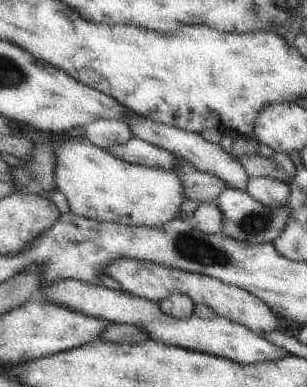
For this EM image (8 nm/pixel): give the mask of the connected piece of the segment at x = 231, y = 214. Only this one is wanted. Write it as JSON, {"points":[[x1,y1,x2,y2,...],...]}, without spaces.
{"points":[[225,188,218,194,217,200,214,200,214,204,218,207,218,210,222,210,222,234,226,238,232,238,232,240,238,240,238,242,248,242,248,244,266,244,273,243,283,232,284,226,286,226,287,218,290,216,290,204,288,198,288,204,282,208,282,206,274,206,274,208,266,208,264,204,256,202,248,191,242,192,242,190,232,190,231,188]]}

